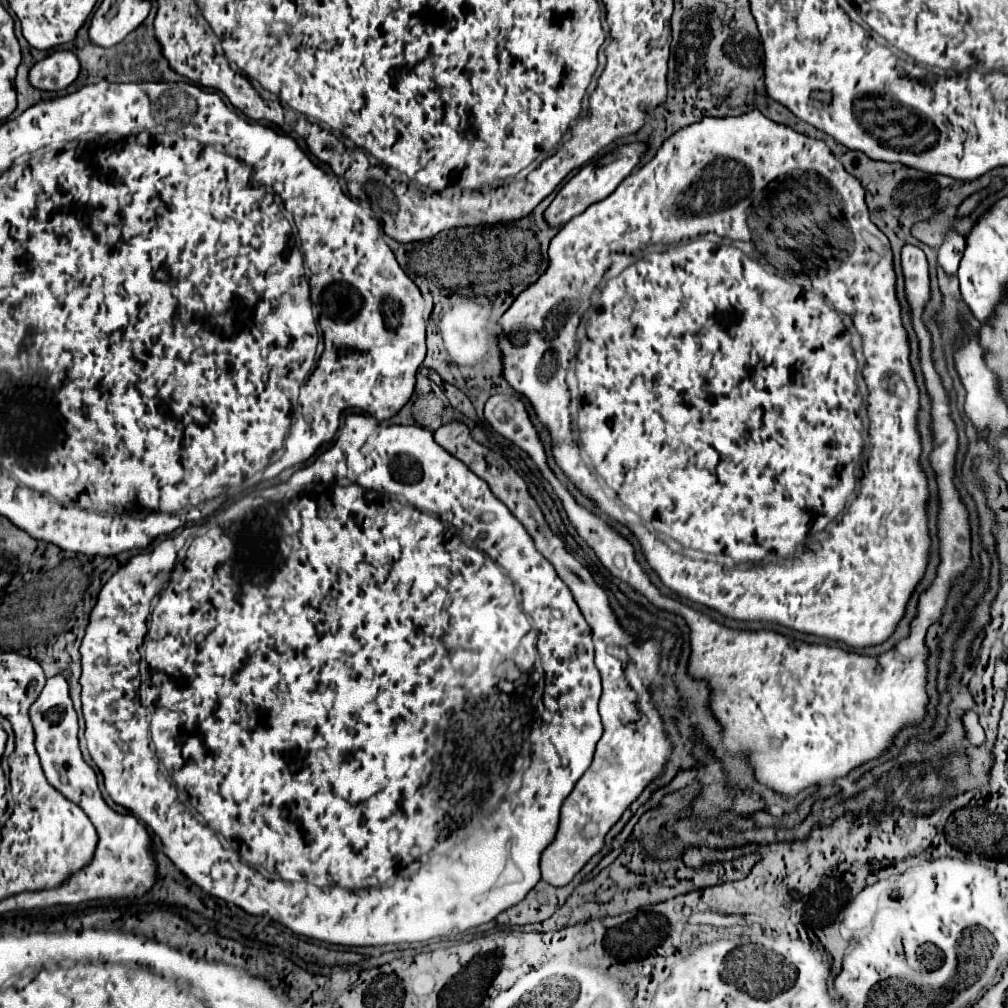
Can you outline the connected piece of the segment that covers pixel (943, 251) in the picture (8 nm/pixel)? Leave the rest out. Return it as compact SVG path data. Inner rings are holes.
M948 231L940 249L938 249L938 263L944 267L948 275L954 275L958 271L958 263L962 259L966 239L958 231Z

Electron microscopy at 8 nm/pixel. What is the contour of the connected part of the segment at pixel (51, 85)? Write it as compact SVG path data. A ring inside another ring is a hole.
M56 51L30 69L30 83L44 91L66 89L80 75L82 63L72 51Z

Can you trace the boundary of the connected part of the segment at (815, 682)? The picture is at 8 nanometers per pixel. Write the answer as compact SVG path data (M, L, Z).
M906 245L900 257L904 273L904 295L910 305L912 327L920 345L920 367L924 373L926 393L930 397L930 431L934 449L930 465L938 479L938 551L940 565L934 583L920 593L916 617L910 623L910 635L900 639L890 651L870 657L840 647L820 643L804 643L786 635L760 629L728 629L712 617L672 599L658 591L650 581L644 567L636 561L636 549L630 541L612 529L604 519L578 505L566 485L562 485L548 469L548 459L538 437L538 429L528 419L526 405L516 395L494 395L484 407L484 417L494 431L524 449L538 465L542 475L552 483L556 495L562 499L564 509L576 527L578 535L596 551L604 567L618 579L632 585L646 595L656 607L682 615L690 627L692 657L690 673L706 677L714 687L712 711L724 727L724 747L728 753L750 751L756 779L780 795L794 795L808 785L824 783L826 779L840 779L854 767L878 757L886 751L894 735L904 727L924 719L924 705L928 703L926 687L926 659L928 647L924 643L928 627L940 619L950 591L950 583L970 565L970 525L968 511L958 497L952 483L954 455L958 449L956 427L950 419L950 407L940 377L932 365L932 337L922 323L922 311L930 299L928 263L920 247Z

